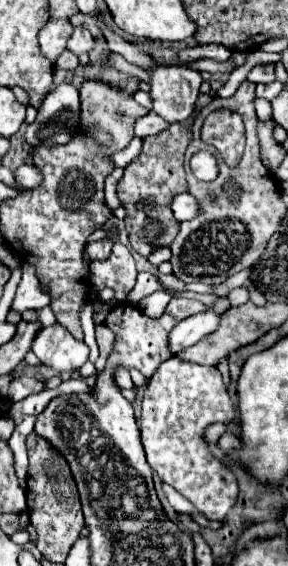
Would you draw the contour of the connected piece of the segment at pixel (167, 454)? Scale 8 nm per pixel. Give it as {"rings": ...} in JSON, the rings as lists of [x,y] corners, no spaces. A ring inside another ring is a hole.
{"rings":[[[172,356],[158,366],[144,390],[140,432],[146,460],[164,484],[174,486],[208,520],[224,520],[238,498],[238,482],[232,470],[208,450],[204,432],[210,424],[232,422],[234,416],[236,406],[214,366],[200,366]]]}

